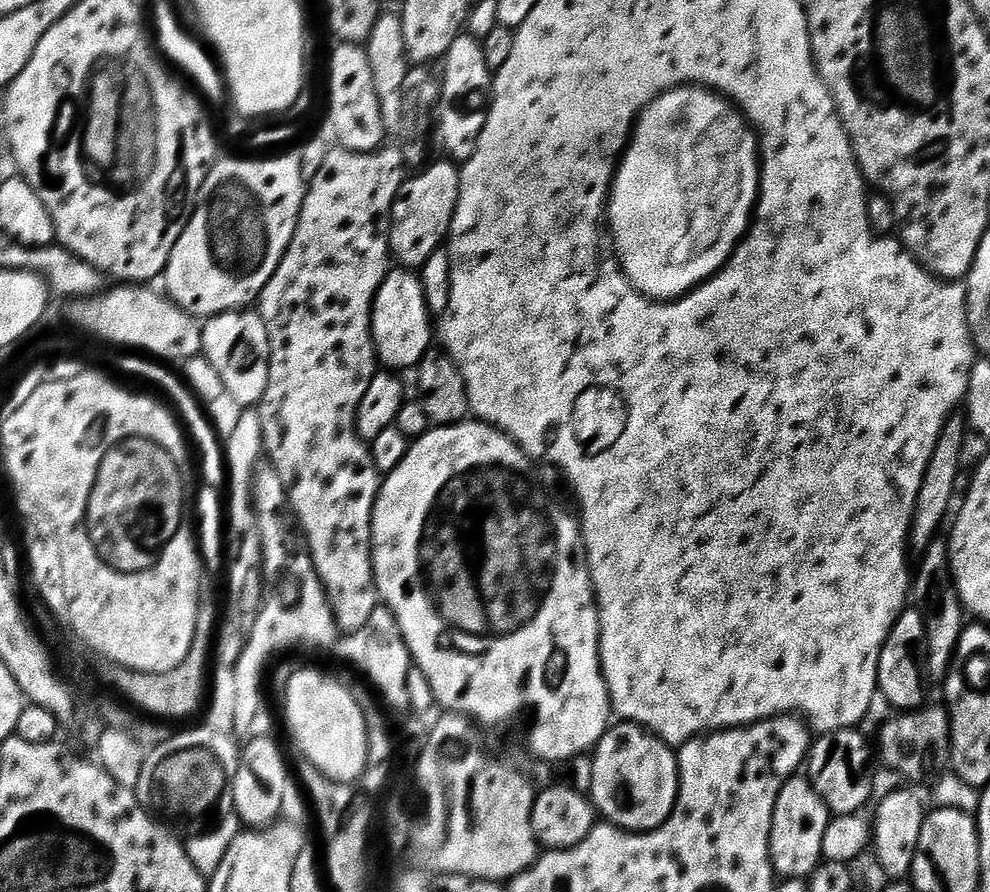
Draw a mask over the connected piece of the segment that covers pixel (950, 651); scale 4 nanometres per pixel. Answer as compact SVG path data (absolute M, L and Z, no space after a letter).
M937 538L923 549L924 561L920 564L920 573L914 576L914 604L923 611L926 626L926 672L929 677L943 677L951 668L956 655L956 644L966 627L965 609L960 603L960 595L952 583L948 566L948 545L943 539Z

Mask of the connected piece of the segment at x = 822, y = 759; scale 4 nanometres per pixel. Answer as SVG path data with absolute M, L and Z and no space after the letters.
M860 730L823 733L808 753L806 776L832 816L855 816L864 810L872 796L872 780L868 777L868 744Z

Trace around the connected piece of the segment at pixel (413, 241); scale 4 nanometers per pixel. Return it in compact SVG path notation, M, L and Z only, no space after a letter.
M429 163L423 170L417 171L413 178L405 179L396 201L392 203L392 215L388 229L388 246L397 265L408 270L423 268L430 254L434 254L445 243L452 227L452 218L456 214L456 203L460 197L460 168L455 163L448 164Z

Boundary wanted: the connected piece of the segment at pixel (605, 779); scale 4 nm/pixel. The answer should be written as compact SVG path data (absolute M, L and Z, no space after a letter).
M616 722L596 743L590 799L599 815L626 832L651 832L668 821L680 793L678 756L659 736L631 722Z

